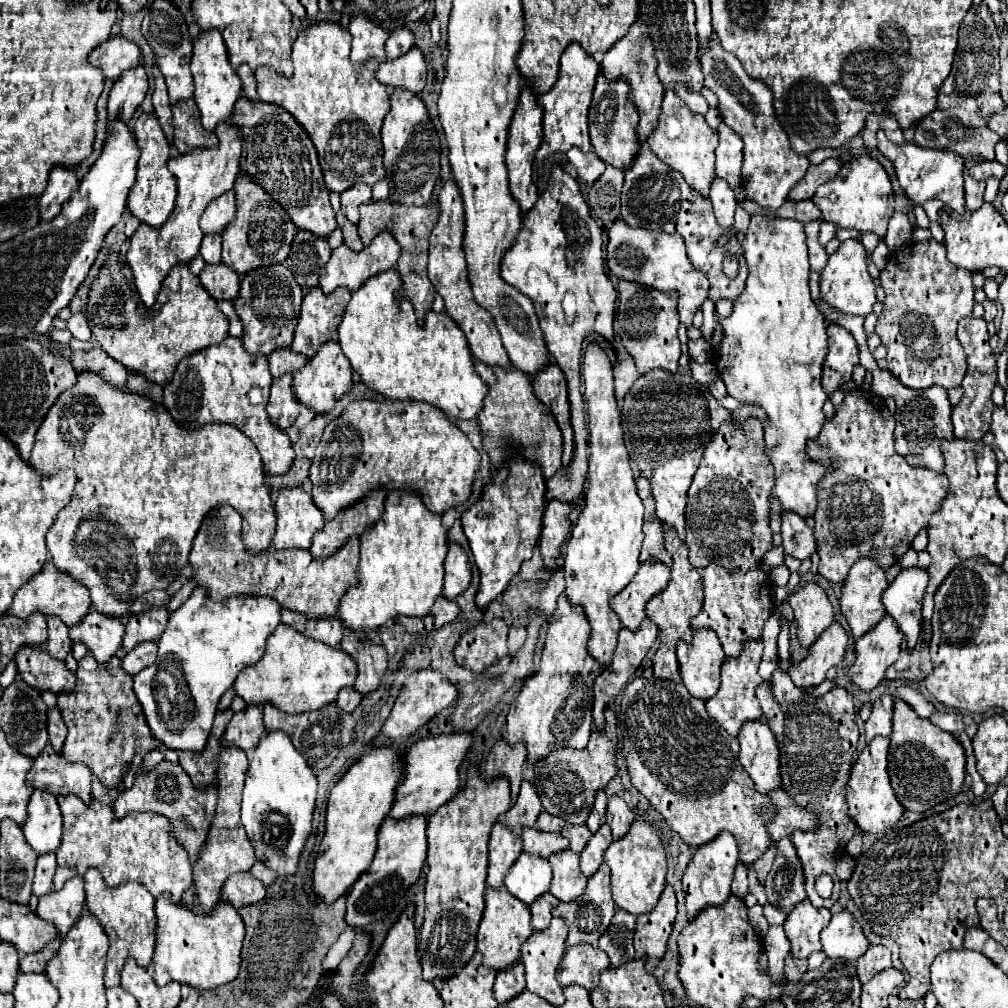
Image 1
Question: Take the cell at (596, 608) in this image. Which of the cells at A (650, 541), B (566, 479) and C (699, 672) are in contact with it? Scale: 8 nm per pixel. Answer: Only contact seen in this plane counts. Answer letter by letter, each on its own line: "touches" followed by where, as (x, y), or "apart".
A: touches (642, 540)
B: touches (586, 423)
C: apart

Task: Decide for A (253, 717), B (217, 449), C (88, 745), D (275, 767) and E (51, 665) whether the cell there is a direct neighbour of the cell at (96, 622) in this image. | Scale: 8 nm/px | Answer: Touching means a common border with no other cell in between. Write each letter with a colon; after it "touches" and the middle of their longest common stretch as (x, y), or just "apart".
A: apart
B: touches (105, 614)
C: touches (96, 660)
D: apart
E: apart

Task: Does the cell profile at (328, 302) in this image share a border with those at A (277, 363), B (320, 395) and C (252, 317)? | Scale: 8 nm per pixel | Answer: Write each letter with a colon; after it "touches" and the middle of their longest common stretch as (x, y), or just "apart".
A: touches (298, 353)
B: touches (321, 346)
C: touches (298, 317)

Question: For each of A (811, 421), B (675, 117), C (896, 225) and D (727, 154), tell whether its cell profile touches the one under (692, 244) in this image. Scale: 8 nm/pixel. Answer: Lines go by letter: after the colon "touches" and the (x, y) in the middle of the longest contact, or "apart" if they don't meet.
A: touches (747, 272)
B: touches (675, 170)
C: apart
D: apart

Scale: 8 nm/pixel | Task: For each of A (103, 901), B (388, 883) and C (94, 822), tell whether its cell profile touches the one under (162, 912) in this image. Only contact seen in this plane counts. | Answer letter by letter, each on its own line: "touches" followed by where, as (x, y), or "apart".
A: touches (154, 931)
B: apart
C: touches (169, 896)

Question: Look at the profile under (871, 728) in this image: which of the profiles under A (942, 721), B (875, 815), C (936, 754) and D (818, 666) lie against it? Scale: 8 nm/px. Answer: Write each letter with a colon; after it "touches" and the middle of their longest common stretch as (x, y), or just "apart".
A: apart
B: touches (878, 737)
C: touches (892, 718)
D: apart

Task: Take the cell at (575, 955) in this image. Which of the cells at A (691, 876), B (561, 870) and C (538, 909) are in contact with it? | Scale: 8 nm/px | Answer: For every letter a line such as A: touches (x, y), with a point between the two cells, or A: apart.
A: apart
B: apart
C: apart

